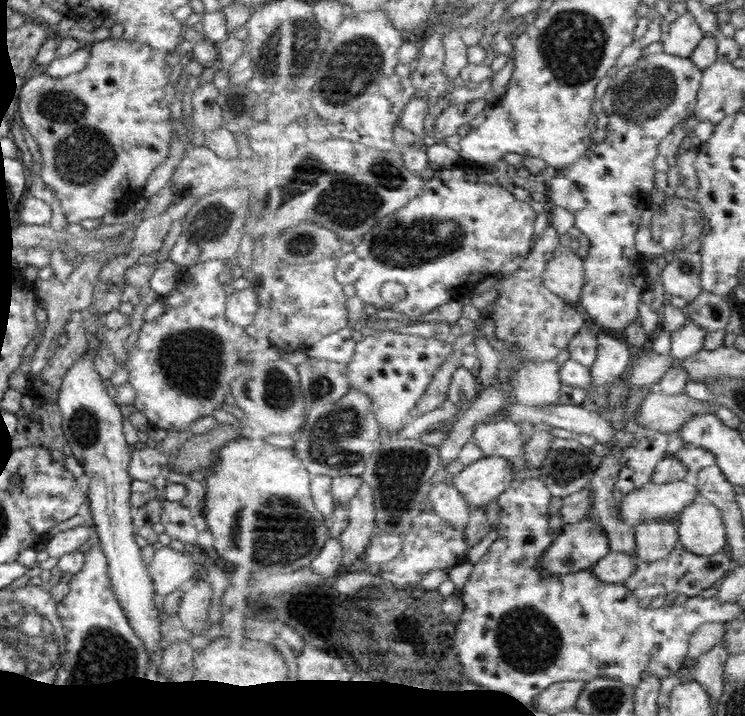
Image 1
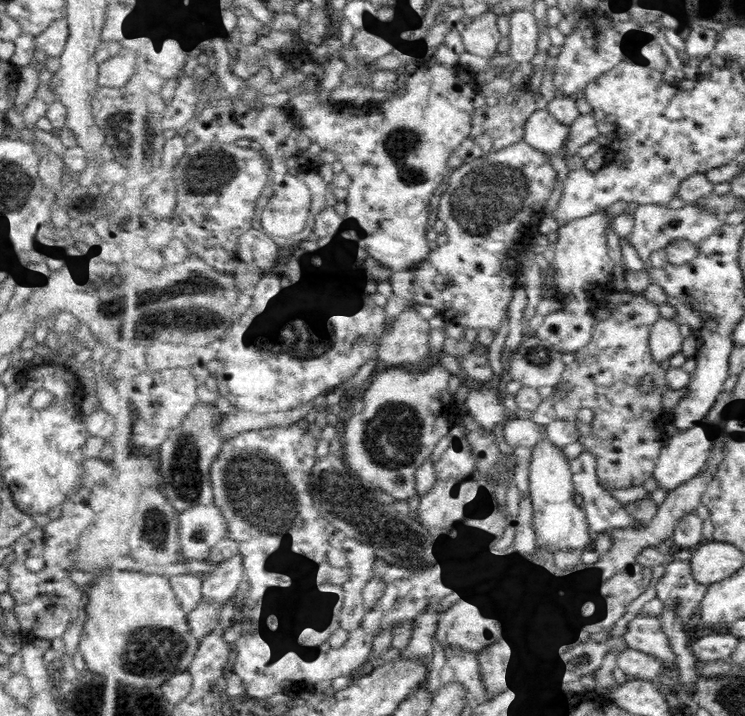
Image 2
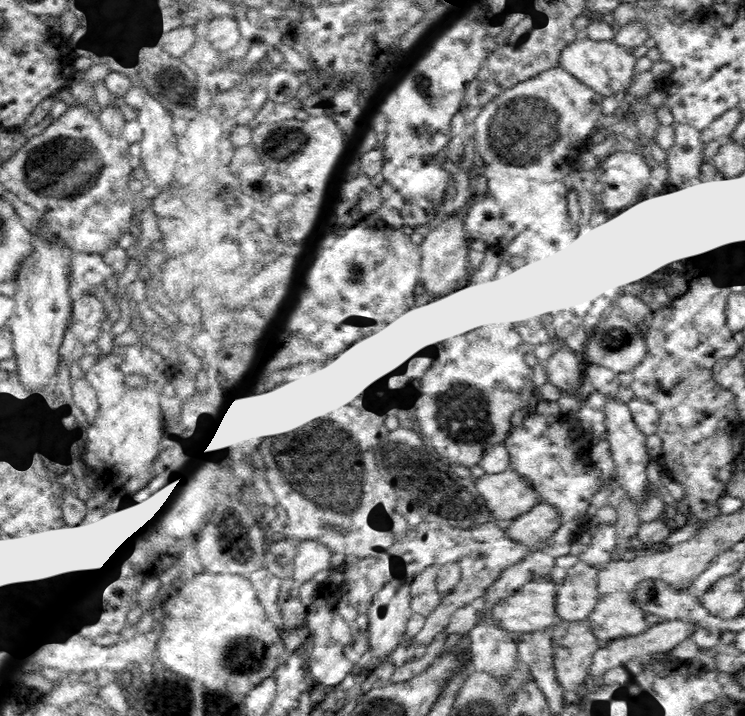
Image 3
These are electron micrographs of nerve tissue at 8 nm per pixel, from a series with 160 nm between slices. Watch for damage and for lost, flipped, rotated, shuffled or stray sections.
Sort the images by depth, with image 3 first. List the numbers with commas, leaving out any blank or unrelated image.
3, 2, 1

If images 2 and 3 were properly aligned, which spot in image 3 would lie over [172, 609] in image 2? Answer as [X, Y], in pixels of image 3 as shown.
[254, 605]

